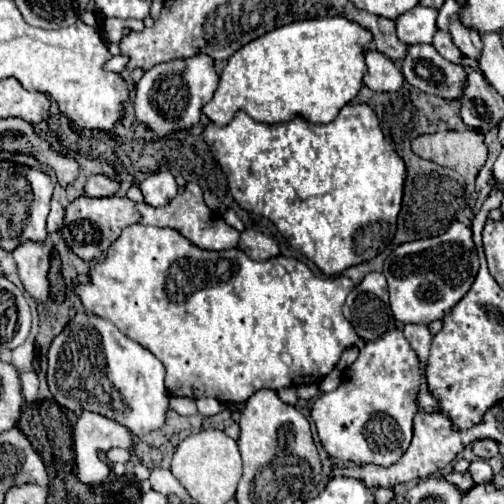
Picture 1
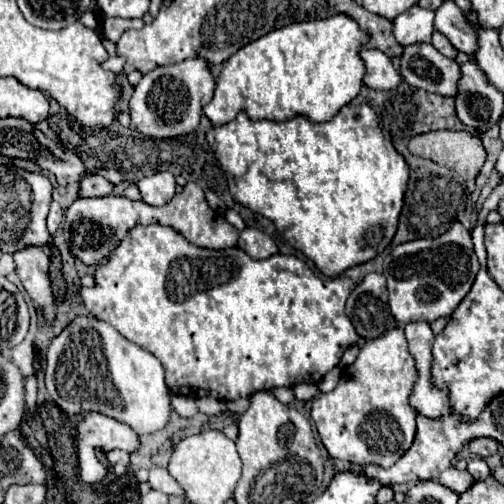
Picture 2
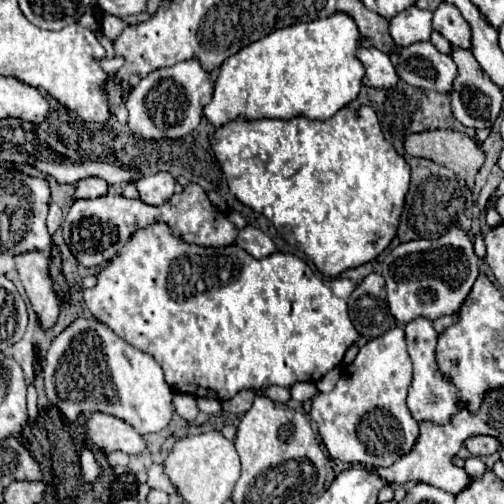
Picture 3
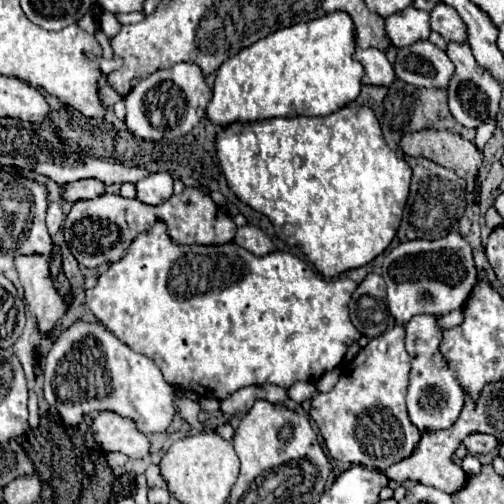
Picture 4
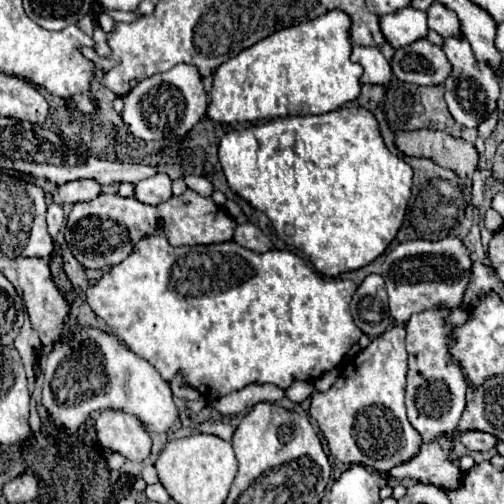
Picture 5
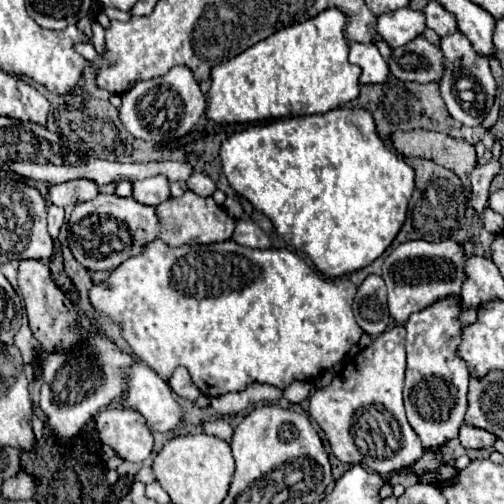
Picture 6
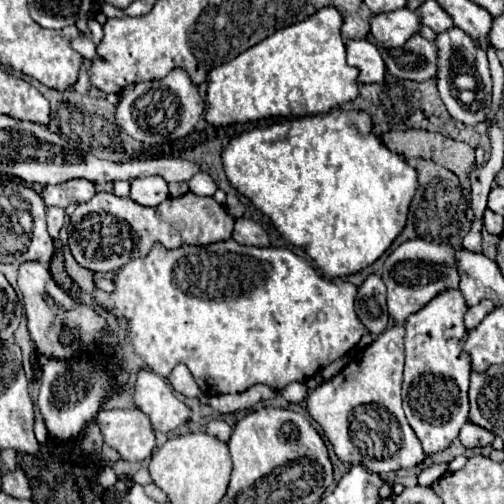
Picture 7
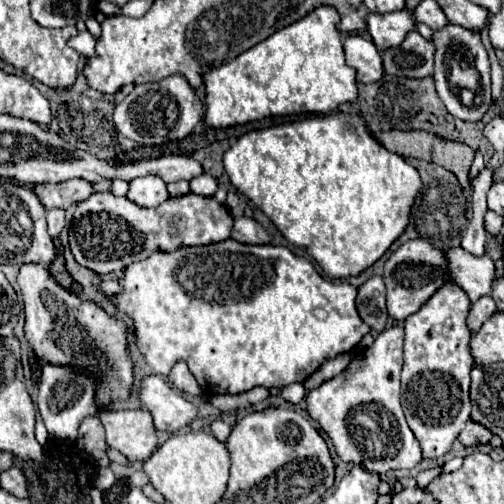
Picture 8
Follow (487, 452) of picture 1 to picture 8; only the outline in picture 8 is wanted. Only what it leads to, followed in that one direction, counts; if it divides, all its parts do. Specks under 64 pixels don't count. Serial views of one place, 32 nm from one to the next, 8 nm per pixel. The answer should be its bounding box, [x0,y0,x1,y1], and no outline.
[460,420,492,446]

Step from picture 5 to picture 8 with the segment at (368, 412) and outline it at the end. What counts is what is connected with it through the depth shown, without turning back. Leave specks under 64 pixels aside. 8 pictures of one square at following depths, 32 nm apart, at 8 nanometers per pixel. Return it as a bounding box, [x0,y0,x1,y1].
[306,324,422,474]

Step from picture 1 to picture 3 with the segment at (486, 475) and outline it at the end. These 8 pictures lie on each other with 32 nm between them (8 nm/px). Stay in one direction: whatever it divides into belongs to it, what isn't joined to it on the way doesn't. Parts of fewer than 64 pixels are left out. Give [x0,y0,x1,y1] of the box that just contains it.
[464,458,486,478]

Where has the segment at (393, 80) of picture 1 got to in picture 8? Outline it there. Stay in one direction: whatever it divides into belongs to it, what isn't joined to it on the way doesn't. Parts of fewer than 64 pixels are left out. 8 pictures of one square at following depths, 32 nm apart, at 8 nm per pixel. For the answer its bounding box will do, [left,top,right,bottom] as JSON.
[342,36,382,82]

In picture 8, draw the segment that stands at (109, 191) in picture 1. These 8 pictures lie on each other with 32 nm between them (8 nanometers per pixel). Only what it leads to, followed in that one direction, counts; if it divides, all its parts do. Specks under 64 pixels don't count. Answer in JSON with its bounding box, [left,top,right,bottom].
[34,178,92,210]

